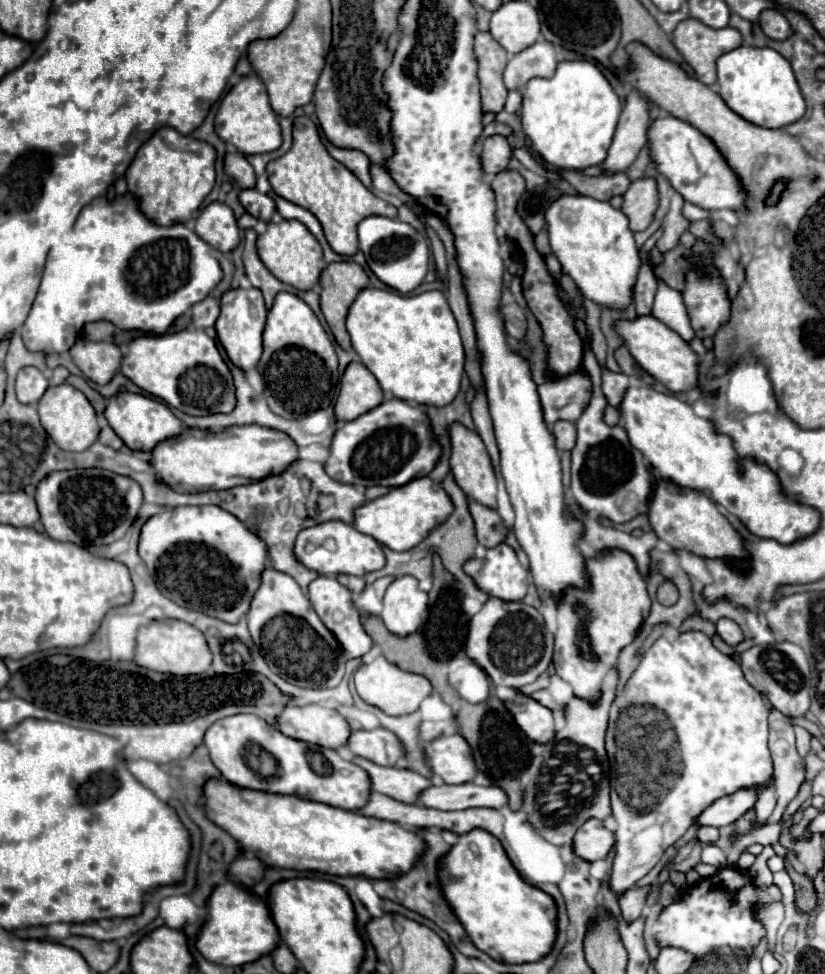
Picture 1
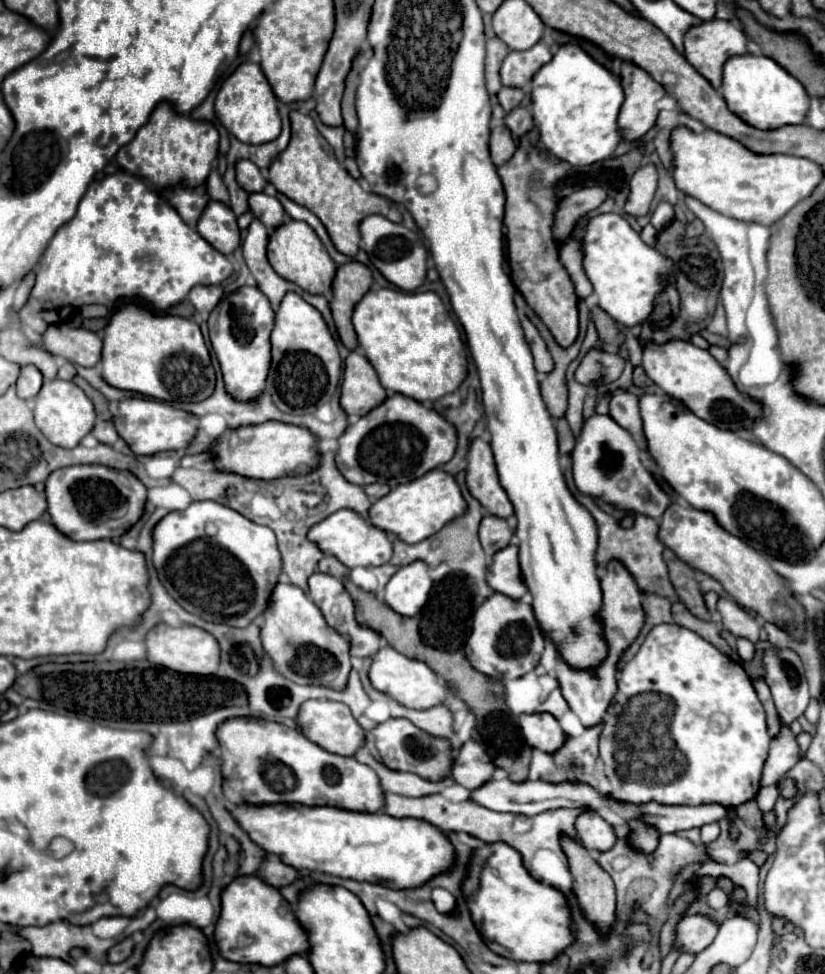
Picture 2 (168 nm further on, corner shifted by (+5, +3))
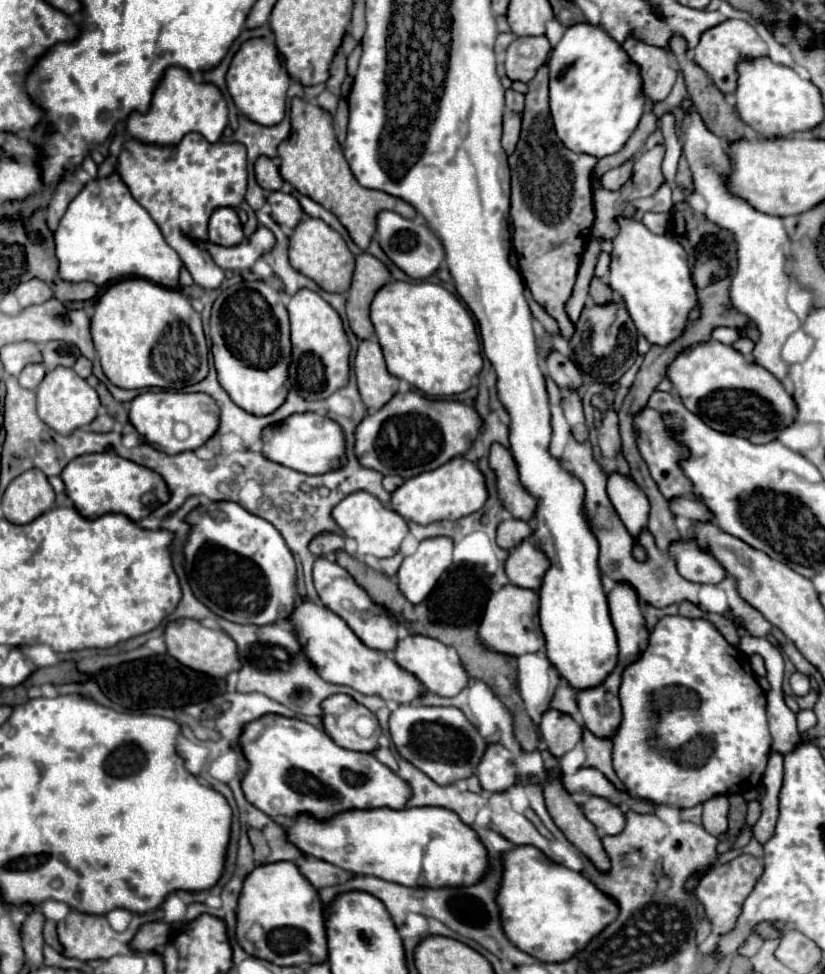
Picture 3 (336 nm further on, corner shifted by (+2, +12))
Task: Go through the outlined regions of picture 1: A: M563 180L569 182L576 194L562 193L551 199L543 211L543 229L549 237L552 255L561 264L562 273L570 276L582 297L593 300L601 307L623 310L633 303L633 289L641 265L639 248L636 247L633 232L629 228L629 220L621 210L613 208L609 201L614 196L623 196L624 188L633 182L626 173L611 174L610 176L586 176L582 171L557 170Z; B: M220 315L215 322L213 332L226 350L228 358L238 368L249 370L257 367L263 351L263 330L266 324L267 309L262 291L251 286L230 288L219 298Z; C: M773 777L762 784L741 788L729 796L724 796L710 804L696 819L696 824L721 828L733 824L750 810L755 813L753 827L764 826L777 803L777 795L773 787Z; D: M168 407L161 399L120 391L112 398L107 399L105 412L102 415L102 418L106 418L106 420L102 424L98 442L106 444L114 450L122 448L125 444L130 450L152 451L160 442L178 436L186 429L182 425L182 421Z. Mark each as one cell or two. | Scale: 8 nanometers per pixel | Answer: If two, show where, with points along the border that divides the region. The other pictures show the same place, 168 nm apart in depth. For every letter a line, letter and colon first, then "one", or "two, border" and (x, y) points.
A: two, border (577, 193), (593, 197), (608, 201)
B: one
C: two, border (772, 785), (768, 785), (759, 793), (753, 809)
D: two, border (104, 423), (113, 432), (124, 443)

